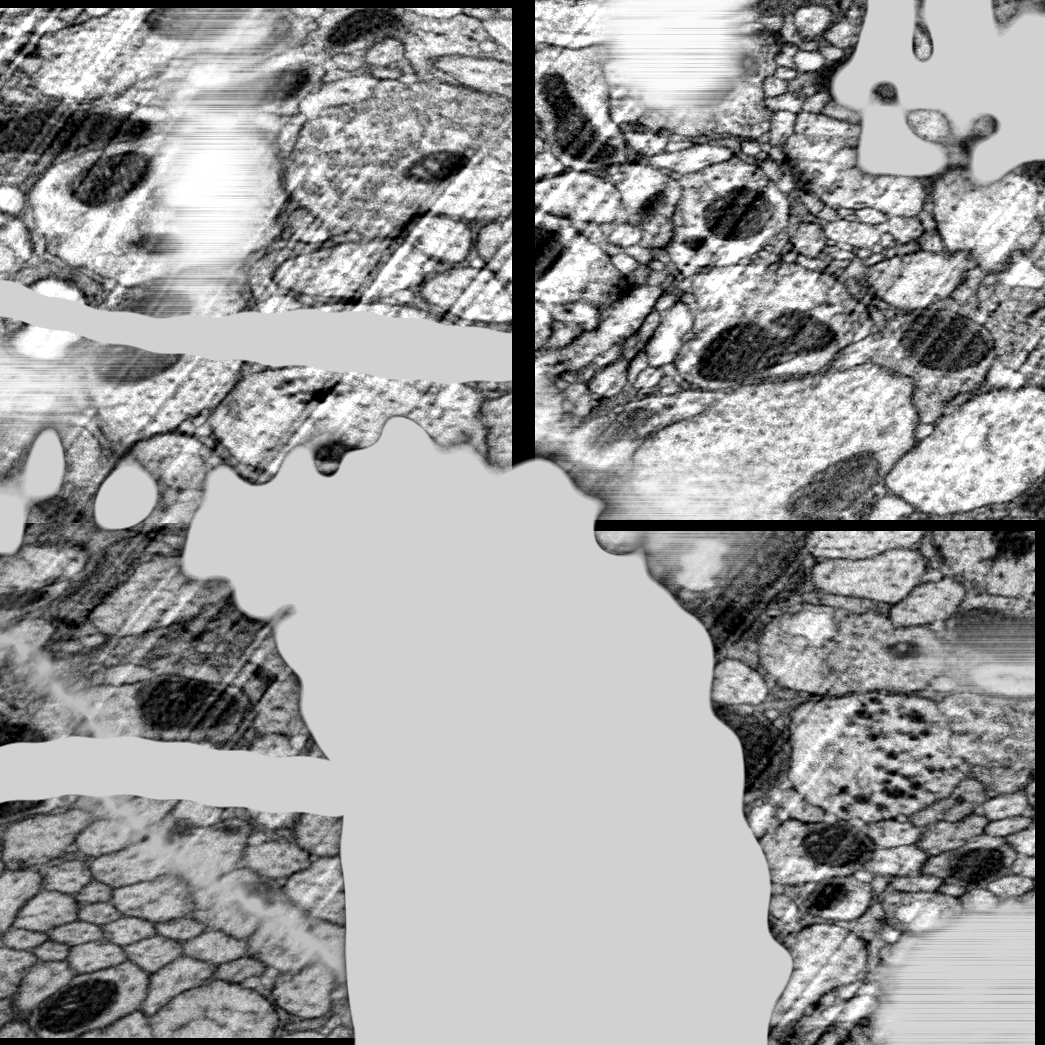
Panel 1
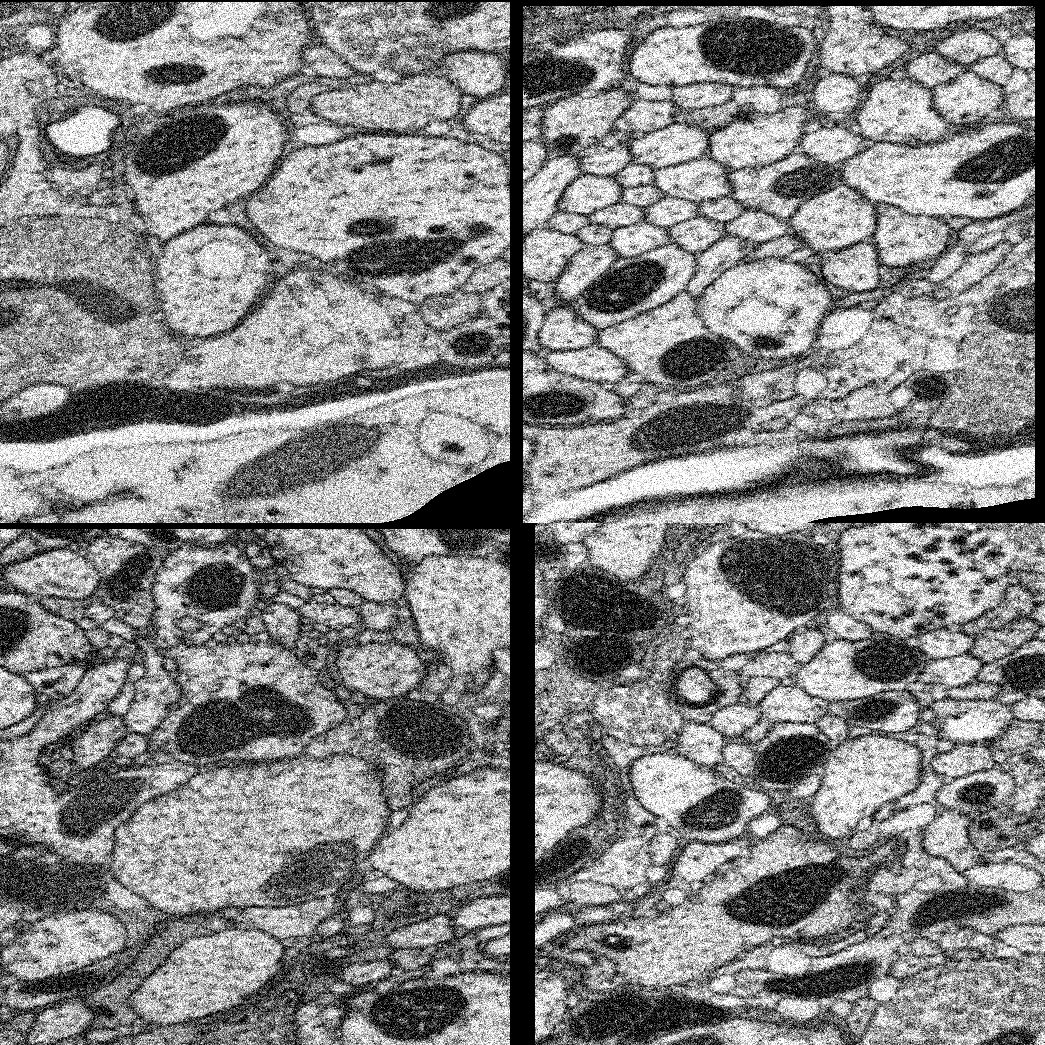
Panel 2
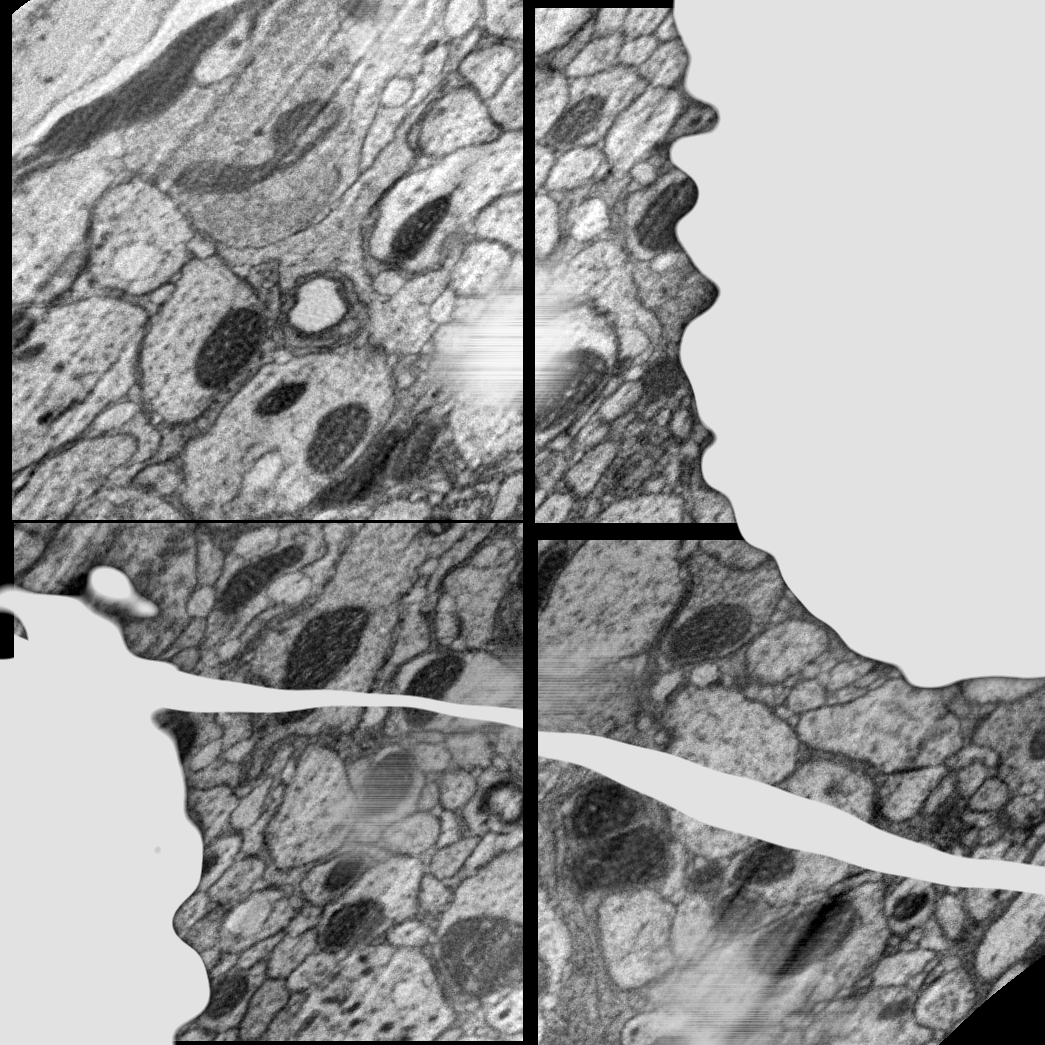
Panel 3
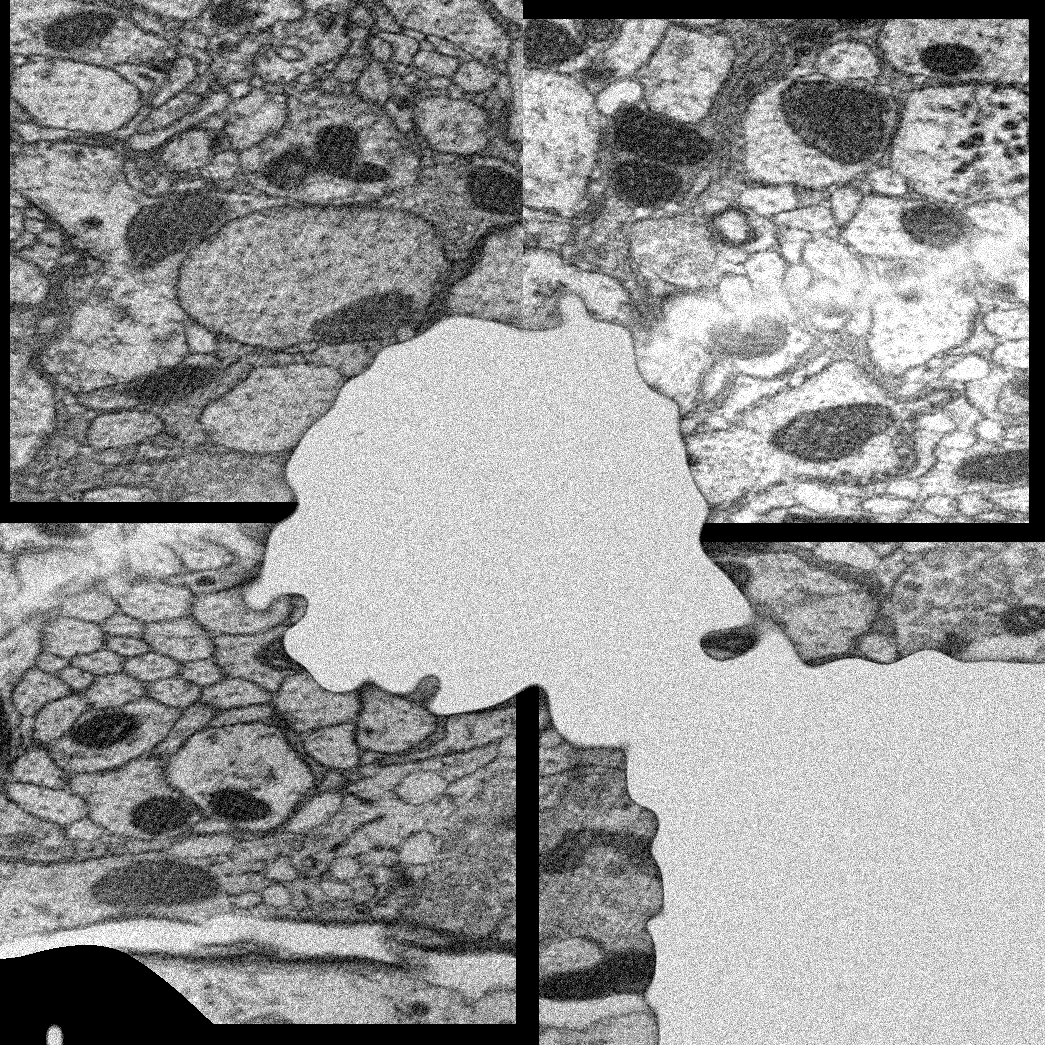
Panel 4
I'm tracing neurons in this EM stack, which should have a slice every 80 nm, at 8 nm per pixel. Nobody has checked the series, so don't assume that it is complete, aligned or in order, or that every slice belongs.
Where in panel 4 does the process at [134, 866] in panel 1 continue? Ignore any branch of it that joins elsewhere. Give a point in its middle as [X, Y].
[148, 601]

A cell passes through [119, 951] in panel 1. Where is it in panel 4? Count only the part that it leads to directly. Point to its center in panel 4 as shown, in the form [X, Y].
[110, 691]

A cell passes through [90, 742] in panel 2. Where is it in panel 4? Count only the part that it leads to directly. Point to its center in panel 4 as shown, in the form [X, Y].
[189, 152]

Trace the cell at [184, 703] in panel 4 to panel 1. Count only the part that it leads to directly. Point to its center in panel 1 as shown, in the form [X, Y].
[155, 952]

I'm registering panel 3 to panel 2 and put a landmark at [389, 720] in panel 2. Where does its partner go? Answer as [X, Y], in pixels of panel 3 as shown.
[743, 625]

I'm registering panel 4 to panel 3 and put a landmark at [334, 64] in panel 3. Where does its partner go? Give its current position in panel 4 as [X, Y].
[458, 841]

